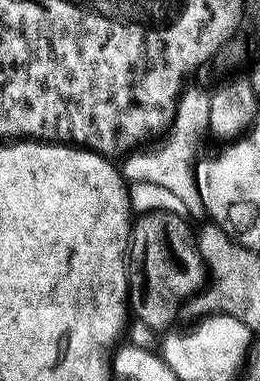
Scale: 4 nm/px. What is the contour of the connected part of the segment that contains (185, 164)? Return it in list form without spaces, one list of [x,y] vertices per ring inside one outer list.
[[[187,86],[181,93],[180,101],[176,105],[175,119],[167,136],[166,142],[158,151],[136,151],[129,154],[121,162],[121,176],[127,182],[155,183],[160,187],[168,188],[186,206],[186,215],[189,218],[203,220],[207,216],[207,207],[204,203],[203,188],[194,167],[196,147],[201,135],[207,132],[210,119],[210,97],[206,88]]]

